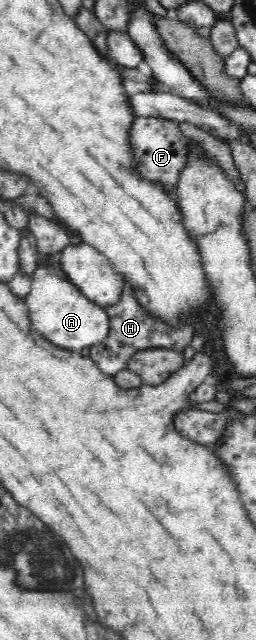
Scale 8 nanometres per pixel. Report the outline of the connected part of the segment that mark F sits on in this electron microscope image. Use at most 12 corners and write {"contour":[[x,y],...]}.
{"contour":[[135,117],[134,171],[176,191],[185,136],[164,117]]}

